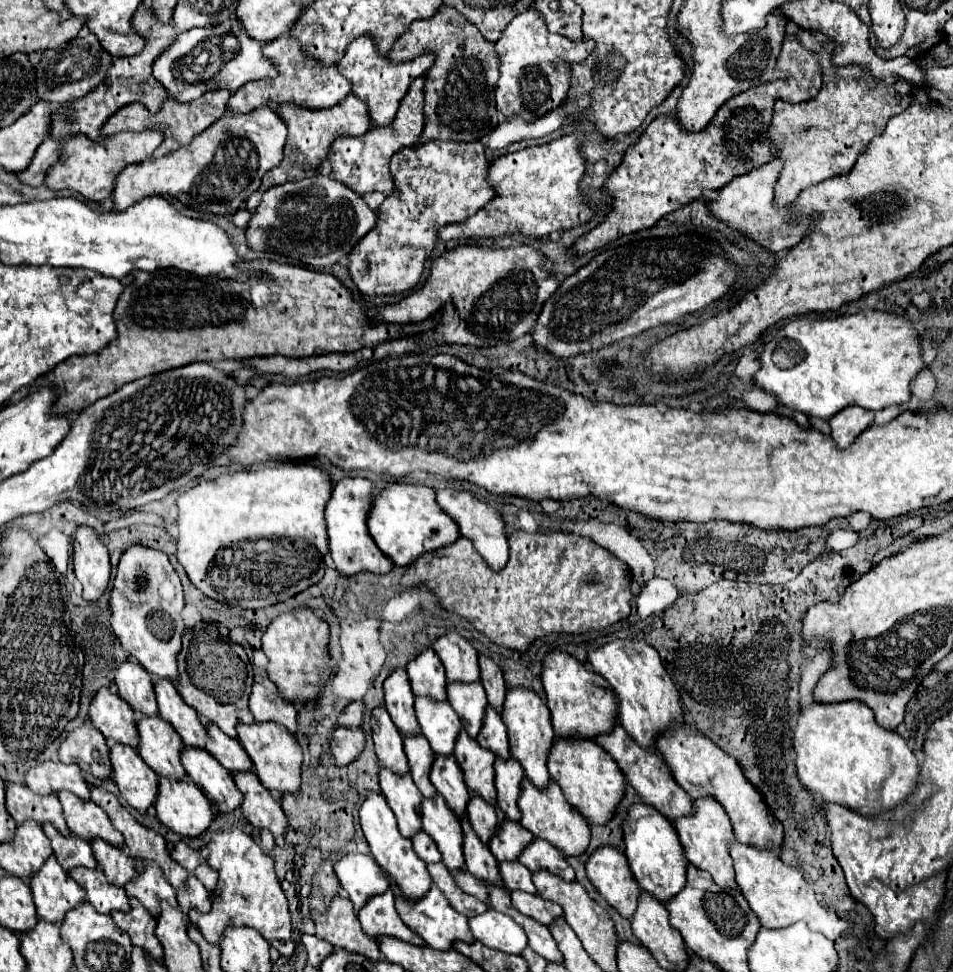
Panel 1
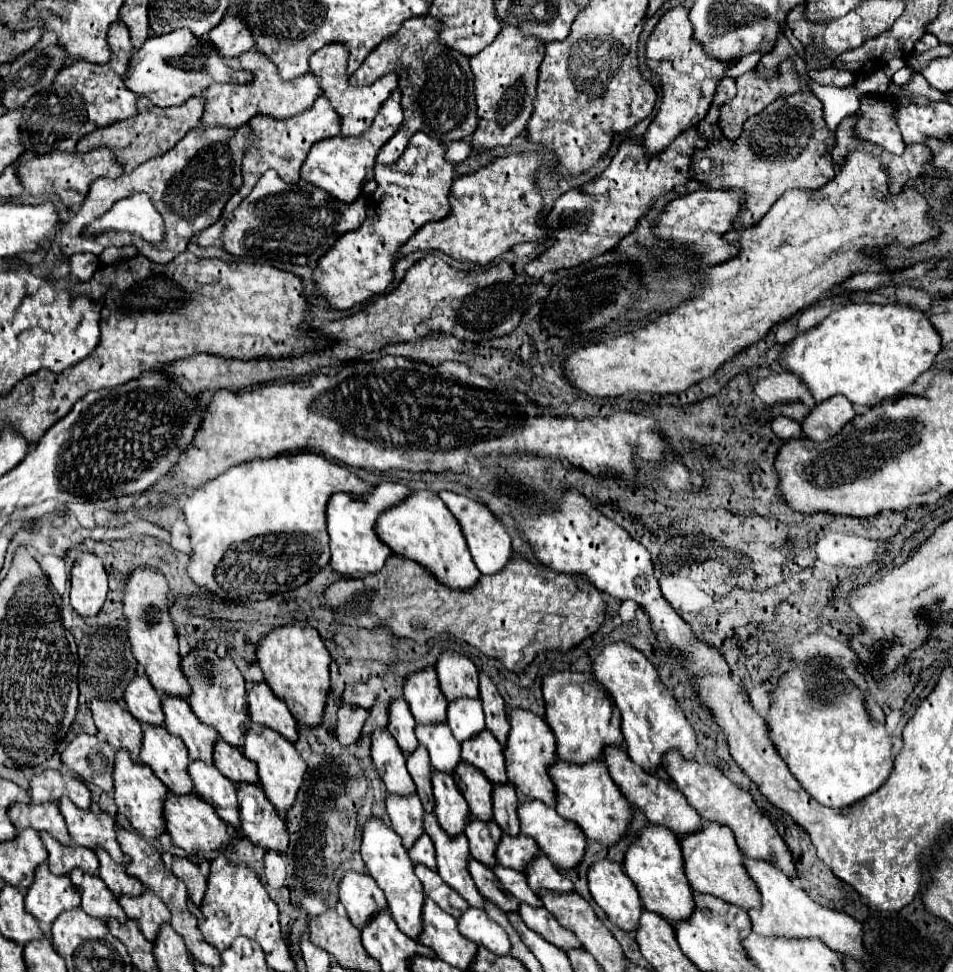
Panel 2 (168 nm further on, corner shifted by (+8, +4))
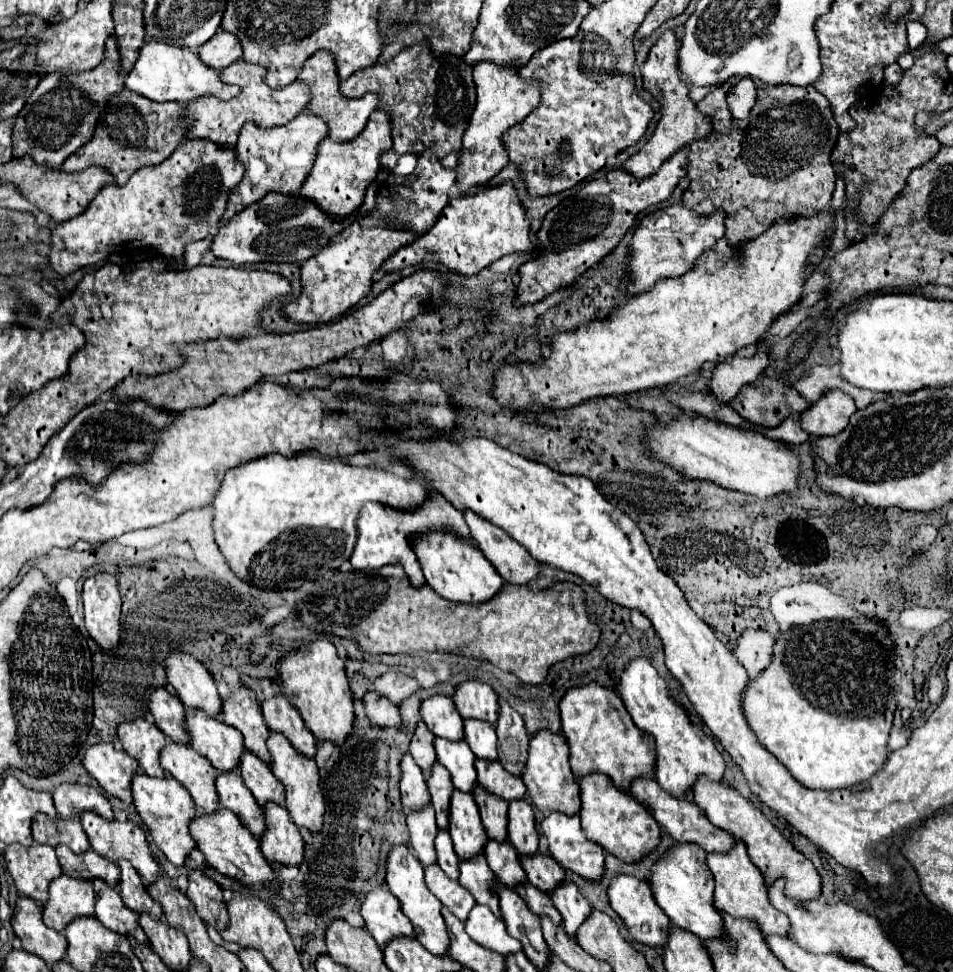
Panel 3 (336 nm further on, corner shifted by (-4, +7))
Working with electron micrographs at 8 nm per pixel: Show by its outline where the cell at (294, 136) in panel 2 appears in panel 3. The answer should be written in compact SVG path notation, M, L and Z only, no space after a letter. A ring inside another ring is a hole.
M304 110L292 122L284 126L274 126L274 128L262 128L254 122L248 122L242 128L236 142L238 160L242 160L246 168L246 176L242 178L242 184L238 184L238 188L234 188L234 192L230 194L230 204L222 220L228 222L232 216L242 212L246 206L258 202L270 190L298 194L306 176L312 170L318 144L326 136L328 136L328 122L322 116L312 114L310 110Z

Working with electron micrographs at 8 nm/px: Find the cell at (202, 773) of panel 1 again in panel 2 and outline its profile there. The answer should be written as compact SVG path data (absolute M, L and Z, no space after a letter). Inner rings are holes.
M192 761L190 777L196 787L196 795L216 807L216 815L226 821L232 829L240 827L240 813L238 813L238 799L236 799L236 785L230 783L214 765L206 765L202 761Z

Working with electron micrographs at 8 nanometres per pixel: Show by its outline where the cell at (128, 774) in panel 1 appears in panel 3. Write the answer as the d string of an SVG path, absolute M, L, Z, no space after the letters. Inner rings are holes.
M136 772L132 778L132 798L134 798L134 808L140 814L142 822L148 826L156 846L166 854L166 858L176 864L182 866L188 852L196 846L190 832L188 832L188 824L194 818L194 802L192 796L186 792L186 788L174 780L172 776L166 778L152 778L148 774Z

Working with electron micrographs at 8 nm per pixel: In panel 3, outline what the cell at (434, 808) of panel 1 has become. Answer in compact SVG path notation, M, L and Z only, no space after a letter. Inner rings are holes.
M476 854L474 858L460 862L460 878L458 882L474 896L478 904L486 904L496 916L500 916L498 896L494 892L494 872L488 868L484 854Z

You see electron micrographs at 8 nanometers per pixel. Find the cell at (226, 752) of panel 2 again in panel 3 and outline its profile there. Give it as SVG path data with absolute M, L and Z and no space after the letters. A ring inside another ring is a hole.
M246 750L240 758L240 776L246 784L246 788L254 794L258 804L276 802L284 804L284 786L282 782L272 774L268 764L260 760L256 754Z

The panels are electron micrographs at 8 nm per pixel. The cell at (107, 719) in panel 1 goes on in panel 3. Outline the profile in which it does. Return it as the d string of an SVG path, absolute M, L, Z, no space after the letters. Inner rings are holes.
M138 718L132 722L122 722L118 726L118 738L124 750L138 760L142 772L150 776L164 776L160 766L160 748L166 746L166 736L146 718Z

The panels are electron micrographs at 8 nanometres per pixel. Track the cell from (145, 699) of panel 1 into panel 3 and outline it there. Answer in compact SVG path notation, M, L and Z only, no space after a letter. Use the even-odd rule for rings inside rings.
M154 688L150 694L150 712L154 716L156 726L172 740L172 742L188 742L186 730L184 730L184 704L172 696L166 688Z

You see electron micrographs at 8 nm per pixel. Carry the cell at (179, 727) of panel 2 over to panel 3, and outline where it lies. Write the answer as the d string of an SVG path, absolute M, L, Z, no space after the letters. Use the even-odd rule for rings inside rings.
M200 708L186 710L188 744L204 754L218 772L228 772L238 766L238 756L244 752L242 734L236 728L212 718Z

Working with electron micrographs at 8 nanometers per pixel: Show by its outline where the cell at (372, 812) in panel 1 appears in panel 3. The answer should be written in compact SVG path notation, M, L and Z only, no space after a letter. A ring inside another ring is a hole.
M392 846L388 852L388 860L386 860L386 884L390 888L390 892L400 900L402 904L402 912L410 918L412 926L414 926L414 936L416 940L430 952L442 956L448 948L448 930L444 924L444 918L440 914L442 904L438 904L438 900L434 900L432 892L426 888L424 884L424 866L420 864L420 860L414 856L414 852L408 846Z

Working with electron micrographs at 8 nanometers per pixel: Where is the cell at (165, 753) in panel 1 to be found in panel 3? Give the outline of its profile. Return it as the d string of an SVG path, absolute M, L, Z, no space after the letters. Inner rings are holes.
M168 742L160 752L160 764L166 774L176 778L192 796L194 804L206 812L218 810L218 794L214 802L214 776L218 774L206 756L200 756L188 744Z

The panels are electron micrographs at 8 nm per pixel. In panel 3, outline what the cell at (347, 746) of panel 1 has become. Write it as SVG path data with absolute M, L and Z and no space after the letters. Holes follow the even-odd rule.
M368 692L364 696L364 710L372 726L398 726L400 714L398 706L390 704L384 696L378 696L376 692Z

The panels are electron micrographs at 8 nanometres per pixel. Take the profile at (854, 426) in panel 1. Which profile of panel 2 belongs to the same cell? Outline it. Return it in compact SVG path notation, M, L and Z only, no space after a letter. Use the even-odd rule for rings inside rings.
M834 395L814 405L810 415L802 421L802 431L812 441L822 443L834 437L854 415L852 403L842 395Z

